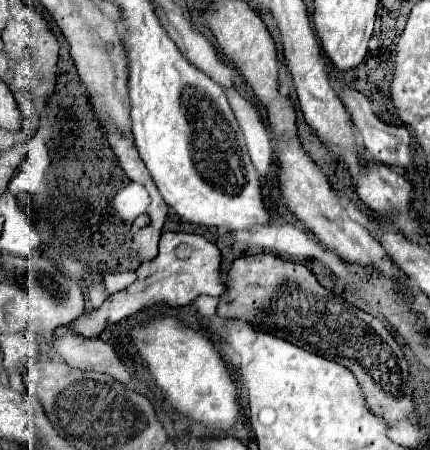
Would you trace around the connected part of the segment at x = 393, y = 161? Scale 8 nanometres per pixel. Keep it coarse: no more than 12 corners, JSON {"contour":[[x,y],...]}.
{"contour":[[343,79],[331,85],[377,161],[411,171],[411,137]]}

